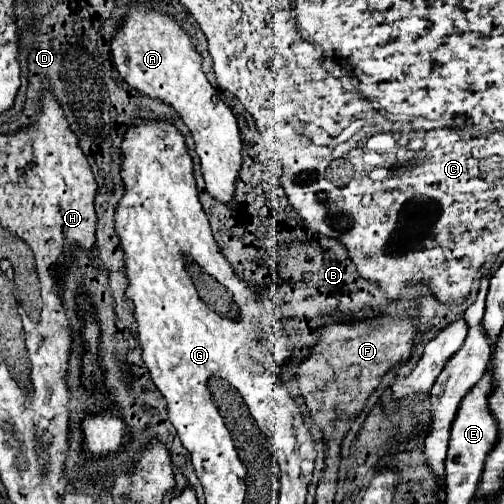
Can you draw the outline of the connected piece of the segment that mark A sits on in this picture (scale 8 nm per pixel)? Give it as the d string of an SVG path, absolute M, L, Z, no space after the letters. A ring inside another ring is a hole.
M132 4L128 18L122 20L122 28L112 40L112 54L120 76L130 88L172 106L180 114L194 138L208 194L214 200L232 206L236 178L242 168L238 124L232 110L218 98L218 90L206 80L202 58L182 26L162 12L148 10L142 4Z

